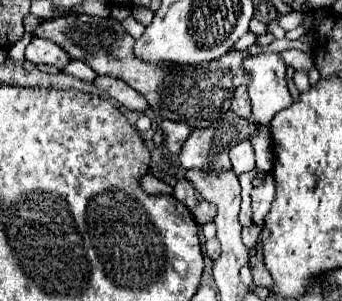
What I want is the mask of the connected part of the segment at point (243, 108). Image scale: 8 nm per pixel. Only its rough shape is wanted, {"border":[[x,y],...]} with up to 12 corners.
{"border":[[247,86],[233,94],[231,110],[243,118],[251,118],[251,102]]}

